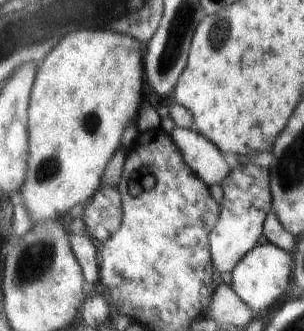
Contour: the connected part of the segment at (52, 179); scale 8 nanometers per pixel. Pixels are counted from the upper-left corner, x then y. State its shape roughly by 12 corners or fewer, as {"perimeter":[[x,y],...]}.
{"perimeter":[[82,28],[38,66],[35,223],[86,205],[145,103],[135,39]]}

